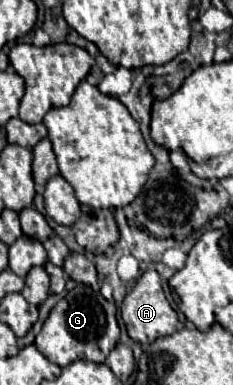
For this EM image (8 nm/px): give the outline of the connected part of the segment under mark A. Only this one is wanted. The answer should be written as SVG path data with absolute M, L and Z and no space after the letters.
M147 269L139 281L135 283L135 287L125 295L125 301L121 305L121 319L127 327L127 333L133 341L137 343L151 343L155 341L157 337L163 337L163 335L171 335L177 331L177 313L171 309L169 301L165 299L165 293L161 289L161 279L159 279L159 273L155 269Z

